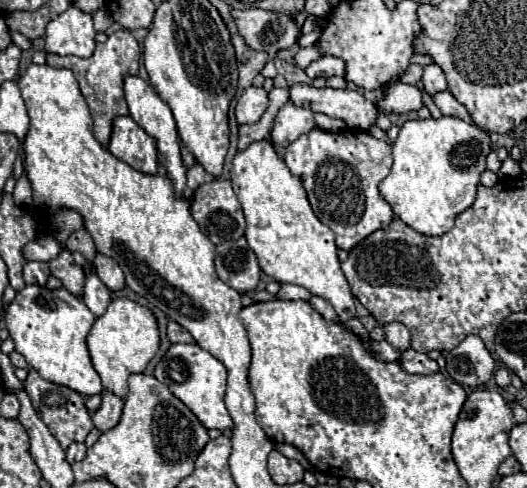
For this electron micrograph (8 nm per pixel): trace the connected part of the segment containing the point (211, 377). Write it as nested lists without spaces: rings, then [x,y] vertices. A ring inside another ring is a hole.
[[[176,343],[168,349],[164,359],[156,365],[154,377],[164,383],[198,419],[206,429],[232,429],[234,421],[224,405],[224,393],[226,393],[226,367],[212,357],[208,351],[204,351],[200,345],[186,345]]]

